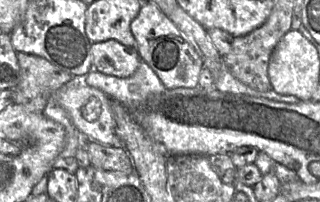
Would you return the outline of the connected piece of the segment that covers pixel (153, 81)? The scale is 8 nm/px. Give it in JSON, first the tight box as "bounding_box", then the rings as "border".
{"bounding_box":[82,60,167,109],"border":[[[142,60],[130,77],[118,78],[92,69],[82,81],[101,90],[111,99],[118,100],[127,109],[137,108],[150,96],[163,93],[167,89],[155,72]]]}

